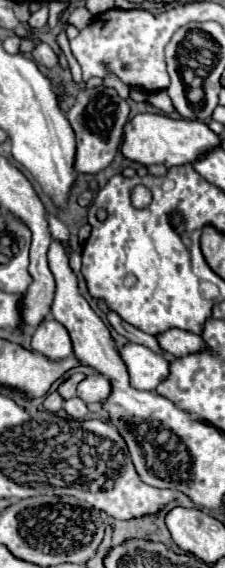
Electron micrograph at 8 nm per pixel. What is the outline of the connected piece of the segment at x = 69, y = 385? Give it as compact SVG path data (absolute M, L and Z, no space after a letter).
M74 373L70 375L70 379L66 379L60 387L58 387L58 393L64 397L64 399L70 399L76 395L76 385L84 379L84 373Z

